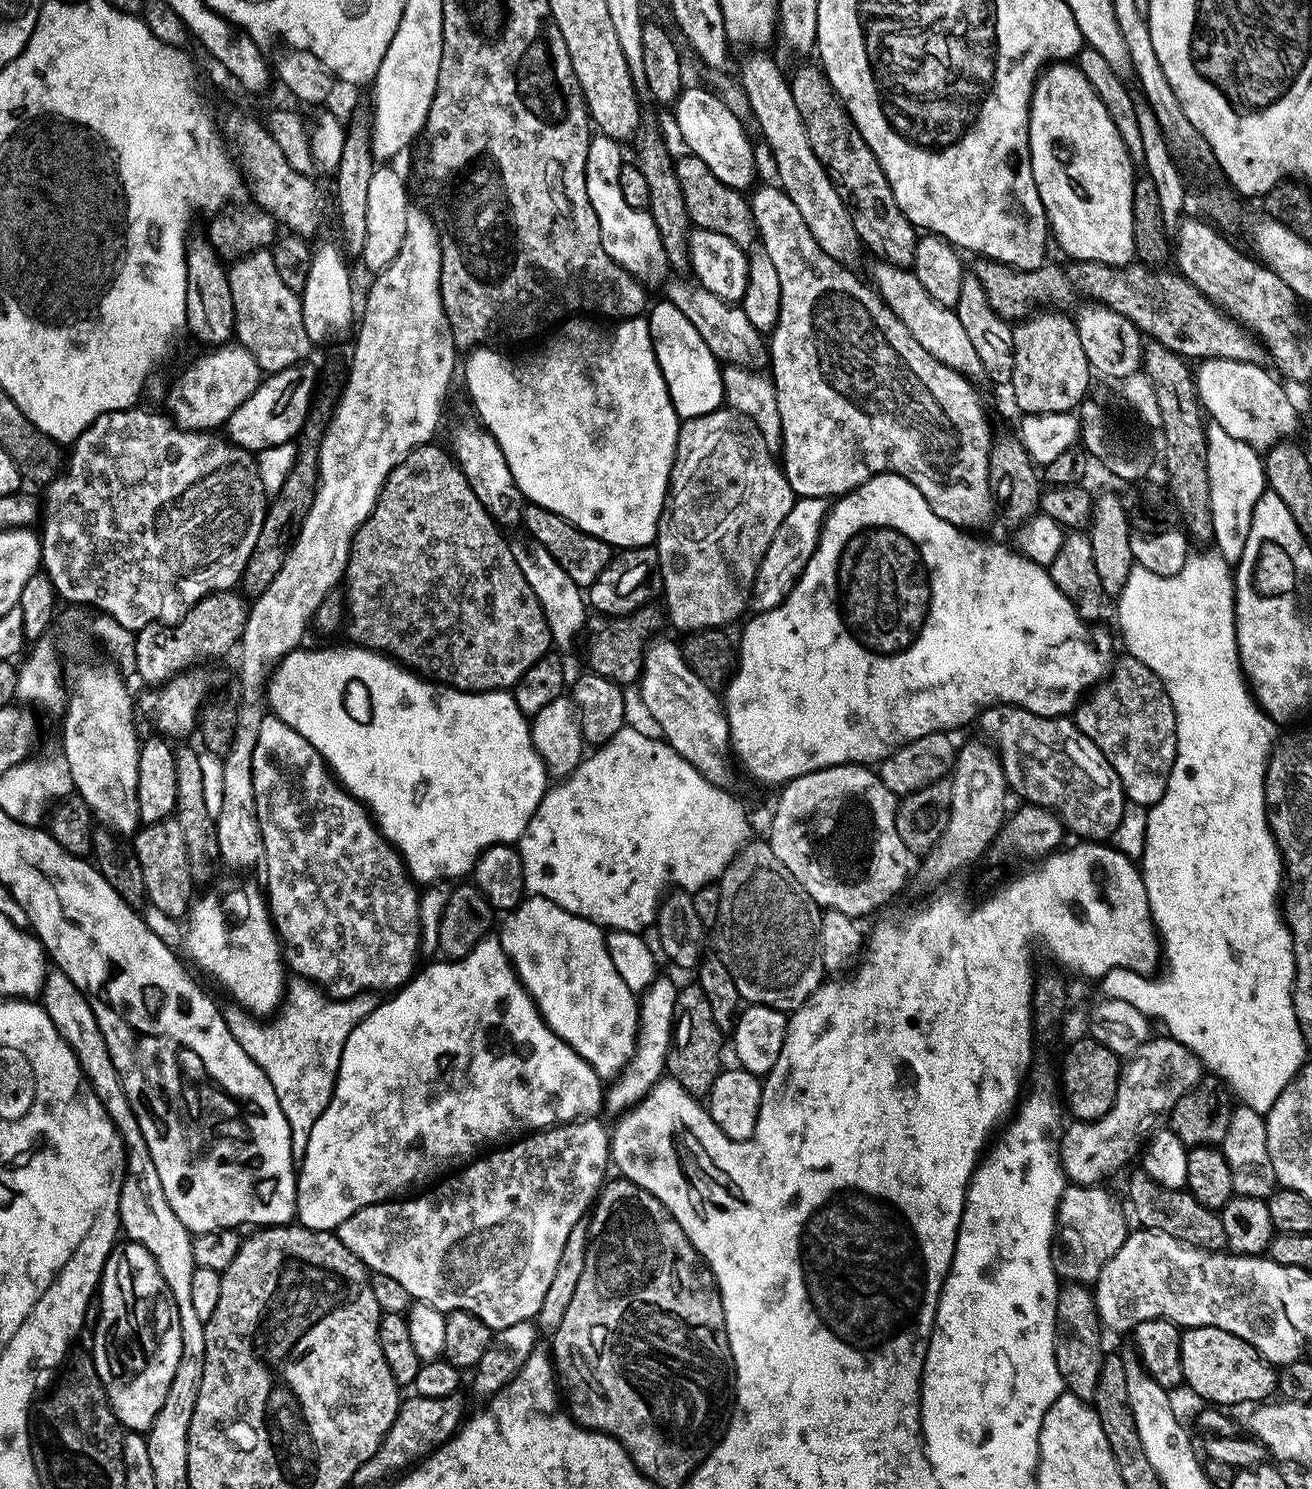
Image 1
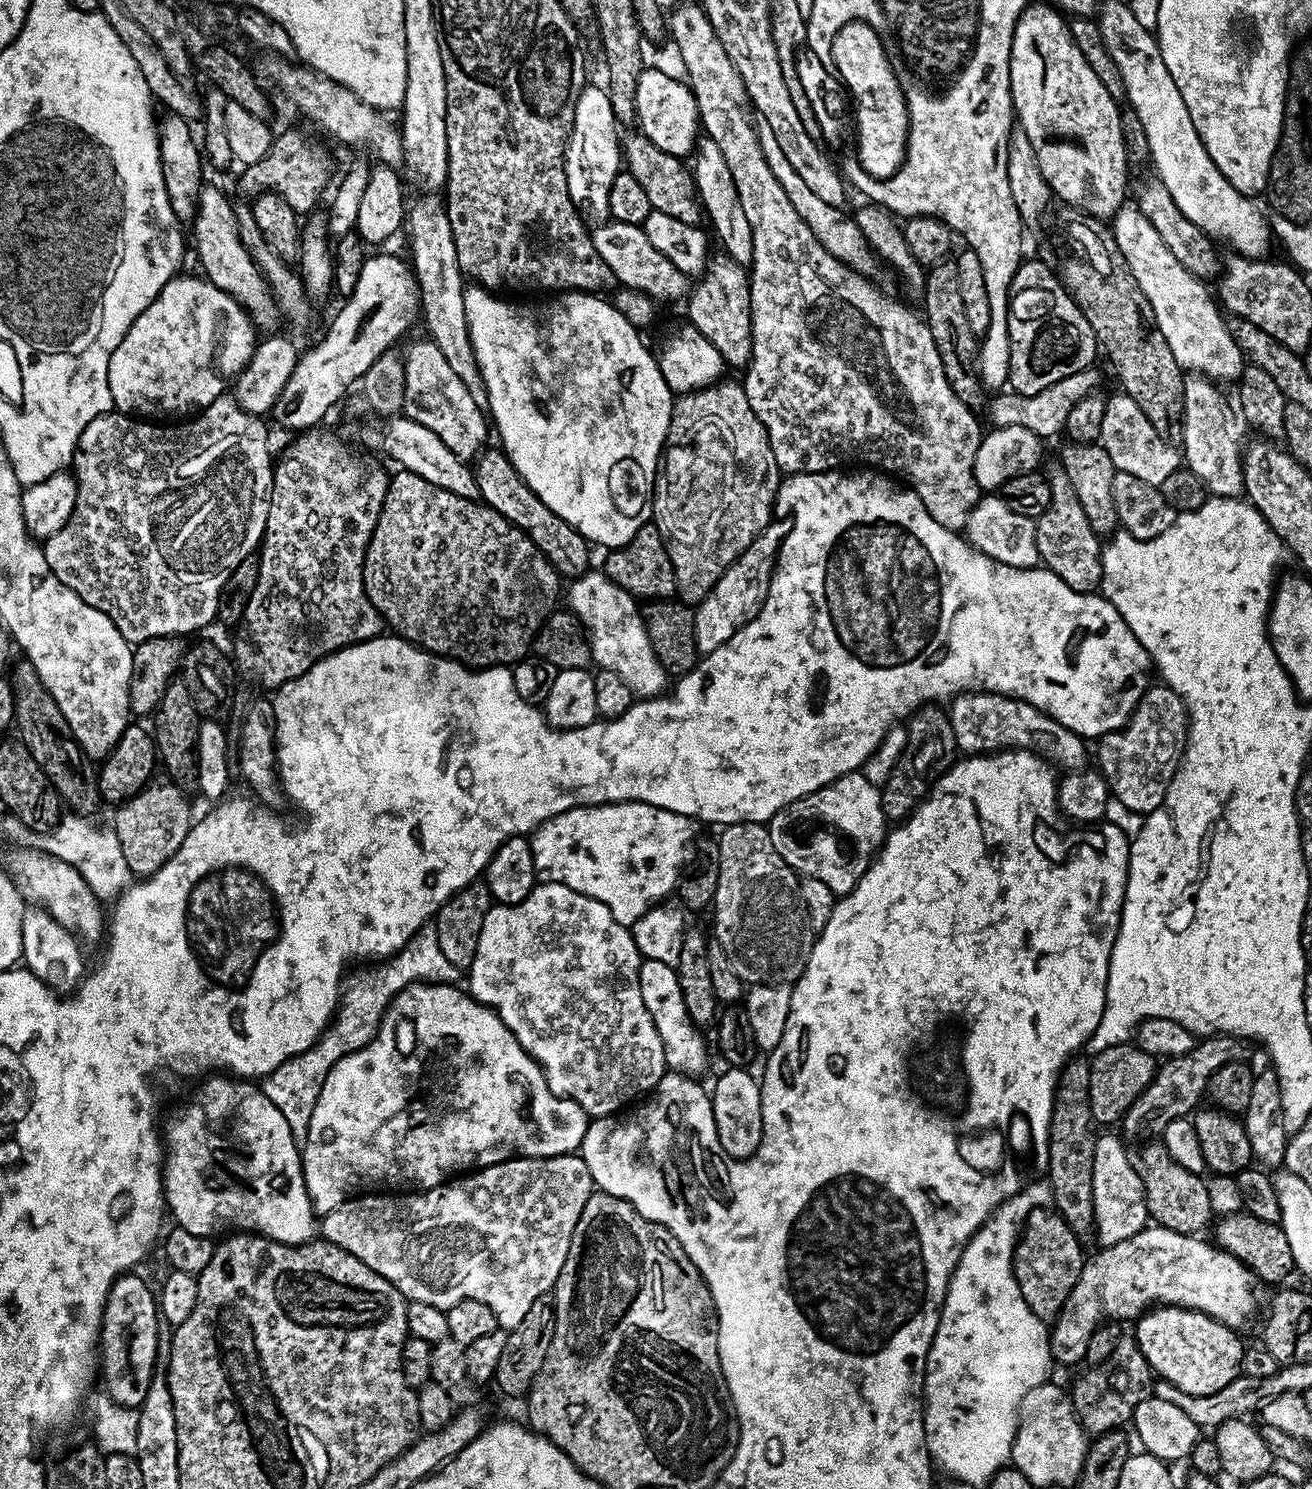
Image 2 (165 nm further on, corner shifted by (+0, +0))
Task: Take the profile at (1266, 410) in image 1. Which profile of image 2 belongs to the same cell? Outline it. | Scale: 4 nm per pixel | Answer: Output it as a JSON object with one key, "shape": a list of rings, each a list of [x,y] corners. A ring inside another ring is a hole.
{"shape":[[[1121,207],[1111,217],[1112,237],[1118,242],[1118,250],[1122,250],[1122,258],[1130,274],[1134,274],[1142,294],[1146,294],[1154,310],[1156,325],[1158,330],[1162,330],[1162,338],[1166,338],[1166,346],[1170,346],[1170,354],[1174,354],[1181,369],[1207,376],[1213,382],[1239,381],[1246,367],[1246,357],[1234,342],[1225,317],[1220,317],[1221,309],[1213,293],[1212,296],[1208,293],[1204,285],[1207,283],[1186,270],[1186,266],[1182,266],[1182,262],[1170,254],[1166,242],[1162,242],[1158,230],[1150,226],[1139,207],[1128,207]]]}

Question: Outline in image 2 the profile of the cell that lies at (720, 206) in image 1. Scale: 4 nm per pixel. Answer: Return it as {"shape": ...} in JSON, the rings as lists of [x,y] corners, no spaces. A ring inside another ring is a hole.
{"shape":[[[624,130],[619,133],[618,141],[622,153],[623,163],[634,178],[638,178],[638,183],[642,185],[642,190],[646,190],[647,197],[650,198],[650,206],[662,214],[670,214],[670,218],[678,218],[687,224],[699,225],[702,220],[702,208],[694,195],[694,181],[689,165],[683,159],[674,154],[666,154],[654,146],[639,130]]]}

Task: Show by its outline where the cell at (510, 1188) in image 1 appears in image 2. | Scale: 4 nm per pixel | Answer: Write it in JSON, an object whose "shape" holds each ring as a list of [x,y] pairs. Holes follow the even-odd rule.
{"shape":[[[578,1154],[566,1156],[517,1156],[511,1160],[503,1160],[500,1164],[492,1164],[488,1168],[472,1170],[463,1178],[453,1178],[437,1188],[417,1191],[415,1194],[361,1194],[338,1206],[333,1212],[325,1212],[322,1216],[322,1236],[331,1244],[342,1246],[354,1258],[366,1262],[370,1270],[382,1274],[409,1301],[417,1300],[432,1304],[435,1308],[448,1309],[463,1300],[486,1302],[490,1310],[494,1310],[497,1325],[505,1330],[511,1330],[526,1318],[530,1306],[538,1302],[540,1296],[549,1295],[556,1287],[562,1266],[566,1262],[566,1254],[570,1250],[570,1242],[574,1230],[578,1226],[578,1218],[582,1214],[582,1206],[591,1198],[594,1185],[590,1178],[590,1170],[586,1162]]]}

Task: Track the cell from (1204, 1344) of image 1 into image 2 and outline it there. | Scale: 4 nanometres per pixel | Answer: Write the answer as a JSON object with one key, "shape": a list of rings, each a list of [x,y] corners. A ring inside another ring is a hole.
{"shape":[[[1156,1306],[1143,1313],[1134,1327],[1136,1345],[1142,1350],[1153,1373],[1163,1383],[1186,1390],[1186,1394],[1218,1394],[1218,1390],[1230,1386],[1241,1375],[1245,1341],[1240,1341],[1236,1337],[1239,1335],[1220,1320],[1195,1312],[1192,1308]]]}

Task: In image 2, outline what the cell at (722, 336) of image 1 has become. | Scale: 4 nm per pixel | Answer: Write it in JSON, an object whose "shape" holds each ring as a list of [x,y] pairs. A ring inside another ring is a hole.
{"shape":[[[613,219],[597,224],[600,225],[591,229],[592,241],[606,266],[610,266],[617,285],[644,292],[656,302],[680,299],[683,301],[689,295],[689,276],[678,270],[678,266],[674,266],[674,262],[670,262],[666,254],[658,254],[658,250],[654,250],[654,245],[650,243],[650,238],[646,238],[641,225],[623,224]]]}

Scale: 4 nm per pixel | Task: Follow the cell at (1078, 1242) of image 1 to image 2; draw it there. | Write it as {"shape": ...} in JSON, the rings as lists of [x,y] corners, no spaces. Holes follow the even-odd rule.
{"shape":[[[1097,1135],[1094,1150],[1094,1236],[1104,1246],[1134,1238],[1134,1234],[1141,1232],[1150,1220],[1144,1201],[1144,1183],[1142,1178],[1138,1178],[1138,1174],[1134,1174],[1134,1166],[1128,1157],[1129,1149],[1124,1148],[1125,1141],[1117,1136]]]}

